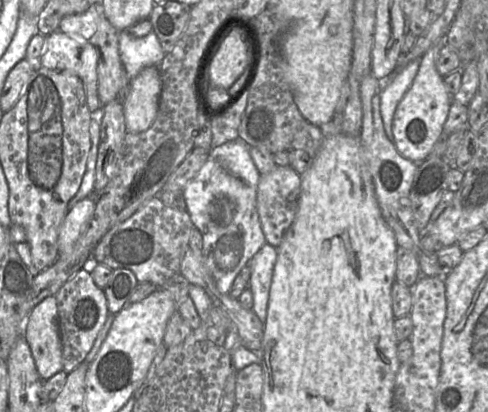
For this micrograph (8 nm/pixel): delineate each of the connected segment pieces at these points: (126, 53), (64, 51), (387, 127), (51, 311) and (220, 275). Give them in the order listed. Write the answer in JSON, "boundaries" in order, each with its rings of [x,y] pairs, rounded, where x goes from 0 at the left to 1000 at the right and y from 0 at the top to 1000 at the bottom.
{"boundaries":[[[[314,70],[291,90],[270,87],[262,73],[246,75],[244,129],[266,192],[277,189],[297,163],[324,160],[340,131]]],[[[125,73],[94,87],[80,158],[107,170],[141,170],[168,197],[178,257],[189,277],[209,260],[201,235],[201,129],[184,100],[154,95]]],[[[852,141],[830,163],[809,170],[795,194],[785,199],[779,233],[779,274],[787,316],[797,337],[807,340],[803,306],[811,262],[840,214],[855,175],[863,141]]],[[[113,718],[92,723],[64,752],[47,784],[47,818],[90,925],[129,896]]],[[[486,337],[432,362],[416,405],[375,459],[381,510],[414,573],[414,624],[455,711],[471,709],[494,653],[545,592],[525,493],[531,434],[510,357]]]]}

